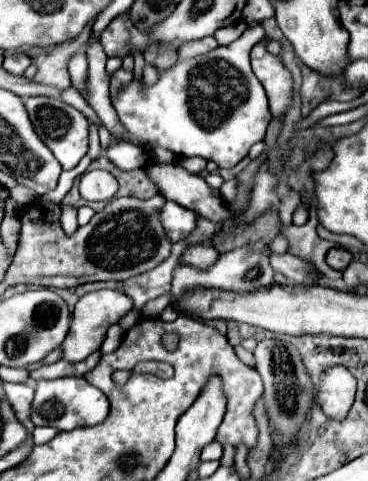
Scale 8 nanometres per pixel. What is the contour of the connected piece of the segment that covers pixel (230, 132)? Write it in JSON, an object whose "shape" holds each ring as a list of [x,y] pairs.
{"shape":[[[260,24],[248,26],[246,32],[232,44],[218,46],[202,56],[178,60],[168,70],[162,70],[156,84],[146,88],[142,80],[134,80],[128,86],[124,86],[124,90],[110,96],[118,120],[128,134],[126,140],[136,146],[152,146],[152,148],[160,146],[174,152],[176,156],[200,156],[206,160],[214,160],[220,168],[234,168],[242,158],[248,156],[250,148],[256,142],[264,140],[266,128],[272,120],[266,92],[258,82],[258,78],[254,76],[248,58],[252,46],[258,44],[264,38],[264,34],[266,32]]]}

